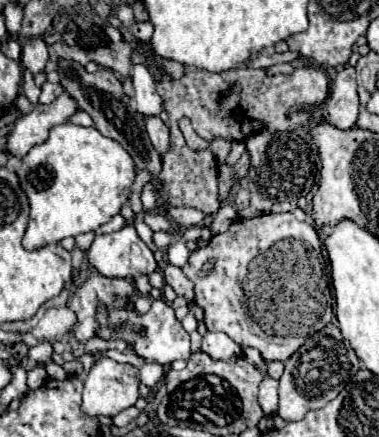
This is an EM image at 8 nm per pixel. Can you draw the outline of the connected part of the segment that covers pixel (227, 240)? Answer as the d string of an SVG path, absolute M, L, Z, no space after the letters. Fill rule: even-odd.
M262 213L262 215L256 215L252 219L236 219L230 229L226 233L218 233L214 235L206 247L200 247L196 251L190 253L190 259L188 263L182 267L182 271L186 273L186 277L190 281L194 281L196 285L196 299L194 303L198 307L204 309L206 313L206 327L208 331L222 331L226 333L228 337L232 337L240 347L254 347L260 351L262 359L268 363L268 361L286 361L294 351L298 351L298 347L302 347L302 343L318 333L322 327L326 327L332 319L332 293L330 293L330 285L328 285L328 273L326 273L326 261L324 261L324 255L322 255L322 247L320 247L320 241L318 241L318 235L316 235L316 229L306 223L306 221L298 221L292 213ZM206 261L214 261L214 267L212 271L204 271L204 263Z

